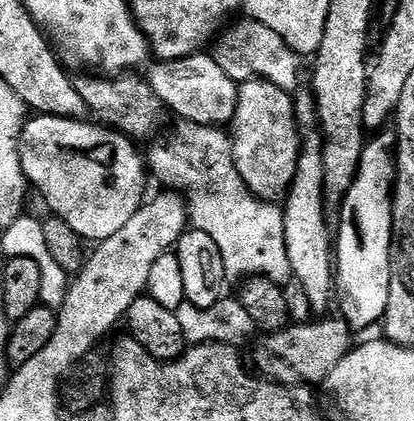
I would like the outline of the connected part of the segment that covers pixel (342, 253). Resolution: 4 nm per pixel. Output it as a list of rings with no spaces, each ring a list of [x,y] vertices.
[[[382,131],[377,135],[371,136],[366,142],[366,146],[362,148],[362,158],[360,159],[360,167],[350,190],[347,191],[346,197],[342,200],[338,217],[338,229],[336,225],[336,309],[340,312],[341,320],[350,326],[351,330],[370,329],[374,324],[381,322],[386,315],[388,307],[388,295],[390,294],[390,263],[392,260],[392,246],[394,243],[394,202],[392,200],[392,190],[394,187],[394,170],[396,168],[396,157],[392,150],[396,145],[396,137],[393,132]]]

